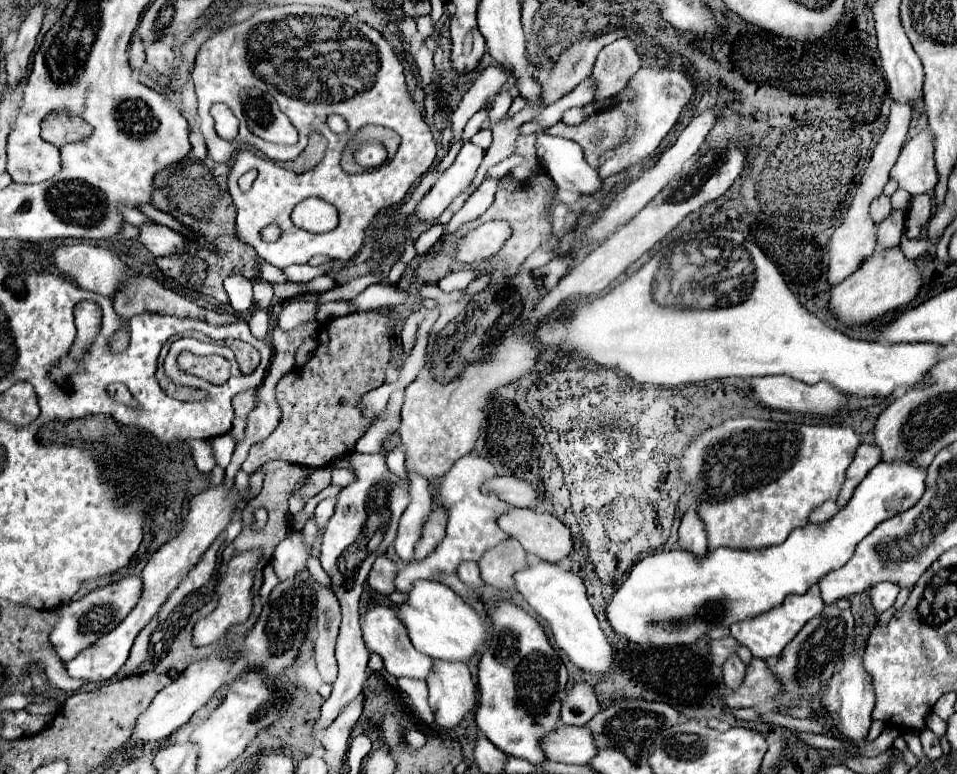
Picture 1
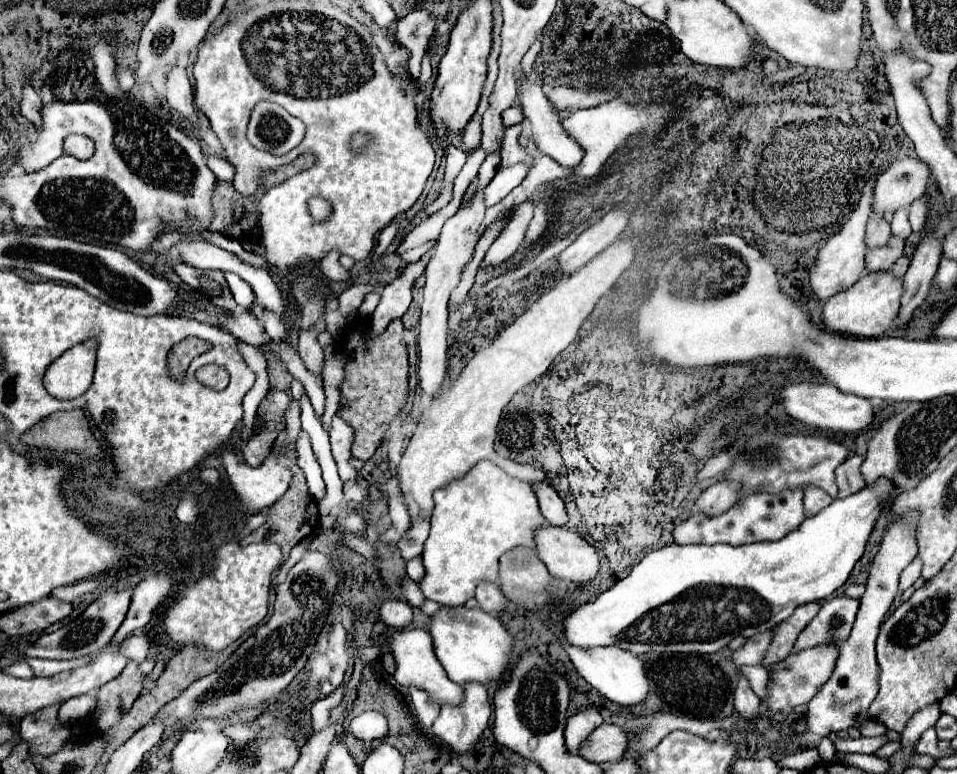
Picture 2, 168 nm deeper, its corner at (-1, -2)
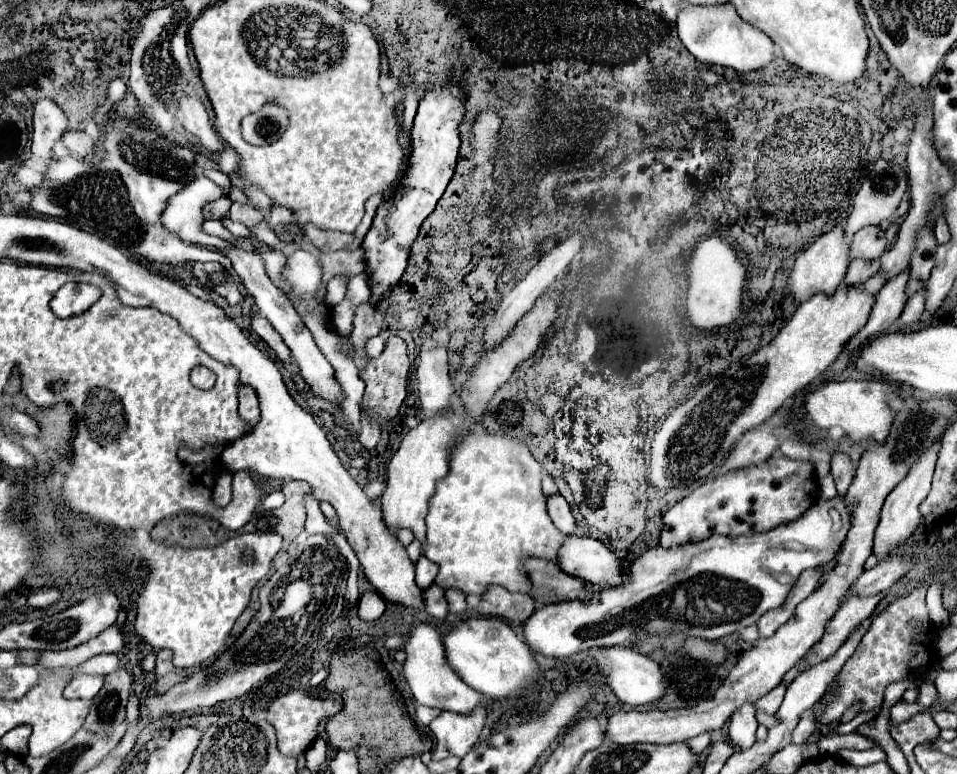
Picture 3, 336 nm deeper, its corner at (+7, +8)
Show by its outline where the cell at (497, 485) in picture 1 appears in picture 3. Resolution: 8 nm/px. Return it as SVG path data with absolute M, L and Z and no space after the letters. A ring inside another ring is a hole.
M558 493L548 495L546 497L546 509L548 509L548 515L554 521L554 525L564 535L574 535L576 523L574 523L574 517L572 517L570 507L568 507L568 503L566 503L566 499L562 495L558 495Z

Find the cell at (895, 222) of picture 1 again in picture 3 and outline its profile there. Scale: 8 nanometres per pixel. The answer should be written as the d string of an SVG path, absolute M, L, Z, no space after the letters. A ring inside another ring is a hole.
M854 259L848 267L848 273L844 277L846 285L862 285L866 279L870 279L878 271L878 259L866 261L866 259Z

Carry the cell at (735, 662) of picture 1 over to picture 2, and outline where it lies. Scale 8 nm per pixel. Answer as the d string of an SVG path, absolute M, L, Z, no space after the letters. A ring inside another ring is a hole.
M746 677L738 681L738 687L734 691L734 707L746 721L756 721L756 717L760 715L760 699L752 691Z

